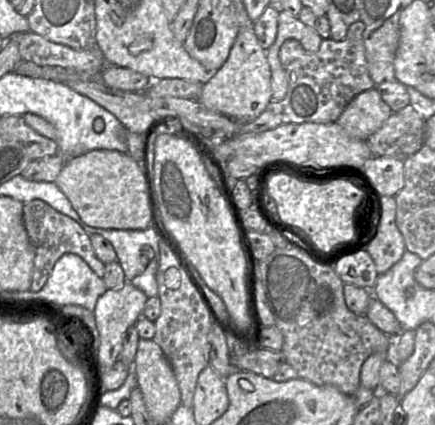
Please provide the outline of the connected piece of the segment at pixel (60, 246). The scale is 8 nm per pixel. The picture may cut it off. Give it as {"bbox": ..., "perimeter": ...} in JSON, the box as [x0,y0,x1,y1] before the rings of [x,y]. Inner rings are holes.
{"bbox":[23,199,105,292],"perimeter":[[[35,199],[24,203],[23,223],[28,239],[35,252],[30,291],[37,292],[43,288],[55,263],[66,253],[80,256],[98,277],[103,277],[105,264],[97,258],[89,235],[76,221],[56,211],[46,202]]]}

